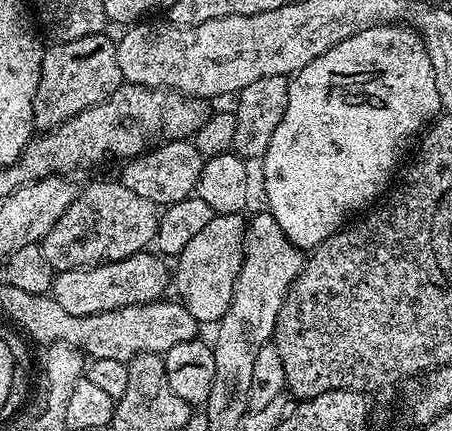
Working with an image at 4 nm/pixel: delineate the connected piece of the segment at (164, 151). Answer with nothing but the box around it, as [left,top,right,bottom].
[117,140,204,207]

